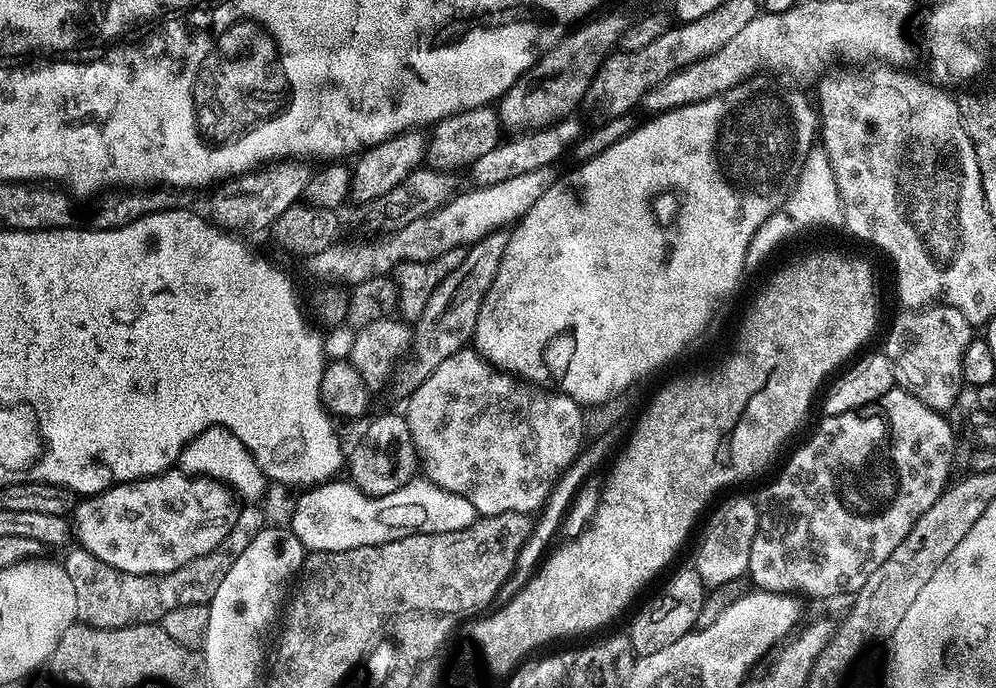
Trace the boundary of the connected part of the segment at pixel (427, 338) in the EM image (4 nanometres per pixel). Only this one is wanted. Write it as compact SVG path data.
M501 230L492 232L477 244L468 248L466 258L458 270L451 272L445 280L430 294L430 302L426 302L426 310L422 310L422 318L411 325L412 340L410 351L396 364L390 375L390 388L396 396L407 398L412 395L450 354L462 350L472 340L478 320L478 310L482 298L486 298L486 290L494 282L494 274L498 274L498 266L502 262L502 254L506 254L509 233Z

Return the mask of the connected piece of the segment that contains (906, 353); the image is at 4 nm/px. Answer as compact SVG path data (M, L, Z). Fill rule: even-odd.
M929 306L901 313L888 332L888 341L882 344L882 351L894 366L897 385L914 394L918 402L941 414L947 413L947 408L955 406L960 387L966 384L963 355L974 339L974 326L957 308L947 306Z

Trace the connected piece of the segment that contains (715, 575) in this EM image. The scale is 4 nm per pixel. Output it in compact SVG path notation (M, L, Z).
M732 496L724 500L716 509L711 509L712 517L704 528L704 537L700 540L700 549L696 552L694 567L702 578L705 589L711 590L722 586L722 582L730 582L734 578L744 576L750 562L750 546L754 542L754 534L758 530L760 510L755 499L748 496Z

